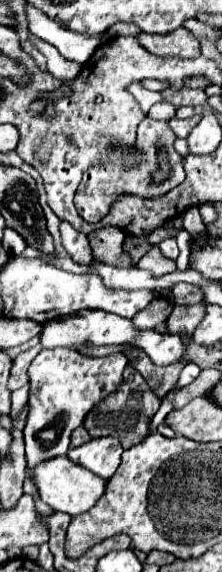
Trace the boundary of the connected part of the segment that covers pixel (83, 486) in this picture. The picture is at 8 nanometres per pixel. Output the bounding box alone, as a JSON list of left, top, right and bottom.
[32,456,106,516]

